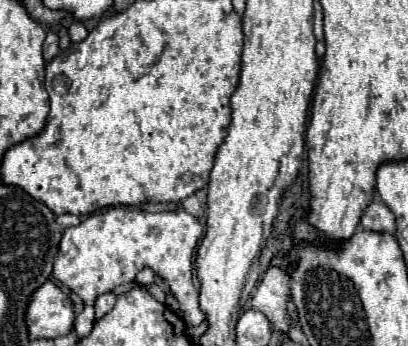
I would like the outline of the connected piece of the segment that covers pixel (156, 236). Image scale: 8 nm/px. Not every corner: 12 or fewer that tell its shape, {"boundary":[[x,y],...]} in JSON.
{"boundary":[[112,207],[62,231],[52,275],[84,305],[150,267],[186,325],[202,225]]}

